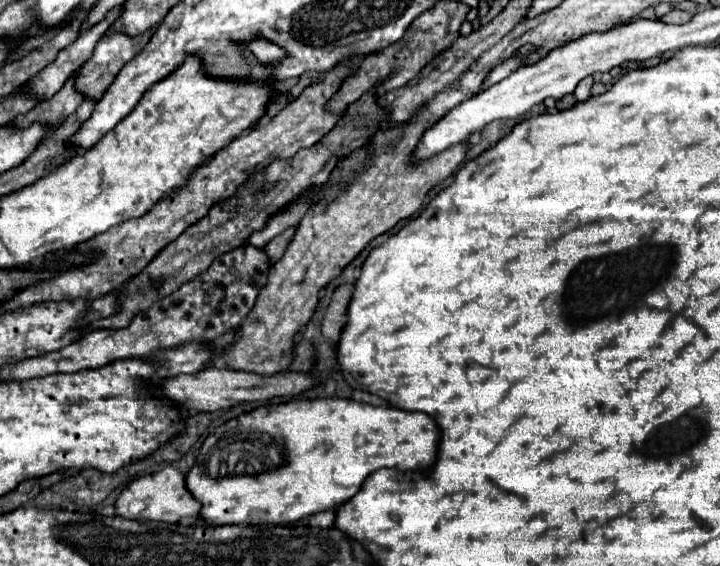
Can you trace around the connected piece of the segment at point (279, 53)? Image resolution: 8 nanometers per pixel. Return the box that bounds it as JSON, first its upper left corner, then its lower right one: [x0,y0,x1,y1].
[246,38,286,66]

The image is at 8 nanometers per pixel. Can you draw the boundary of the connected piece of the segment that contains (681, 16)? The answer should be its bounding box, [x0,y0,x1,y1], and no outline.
[660,10,692,24]

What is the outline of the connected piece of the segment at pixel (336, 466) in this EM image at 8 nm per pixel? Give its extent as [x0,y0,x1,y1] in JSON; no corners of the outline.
[186,398,440,526]

